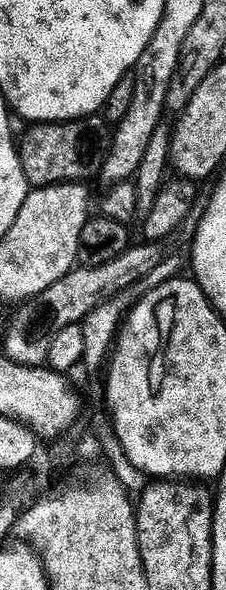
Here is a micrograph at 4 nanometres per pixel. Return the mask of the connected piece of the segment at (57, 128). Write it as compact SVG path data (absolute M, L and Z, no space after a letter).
M91 116L76 118L73 122L39 122L31 125L26 139L21 139L20 153L22 167L26 173L26 180L31 187L60 185L64 182L89 183L89 178L97 179L102 173L104 164L110 156L110 149L114 147L114 130L105 117Z

